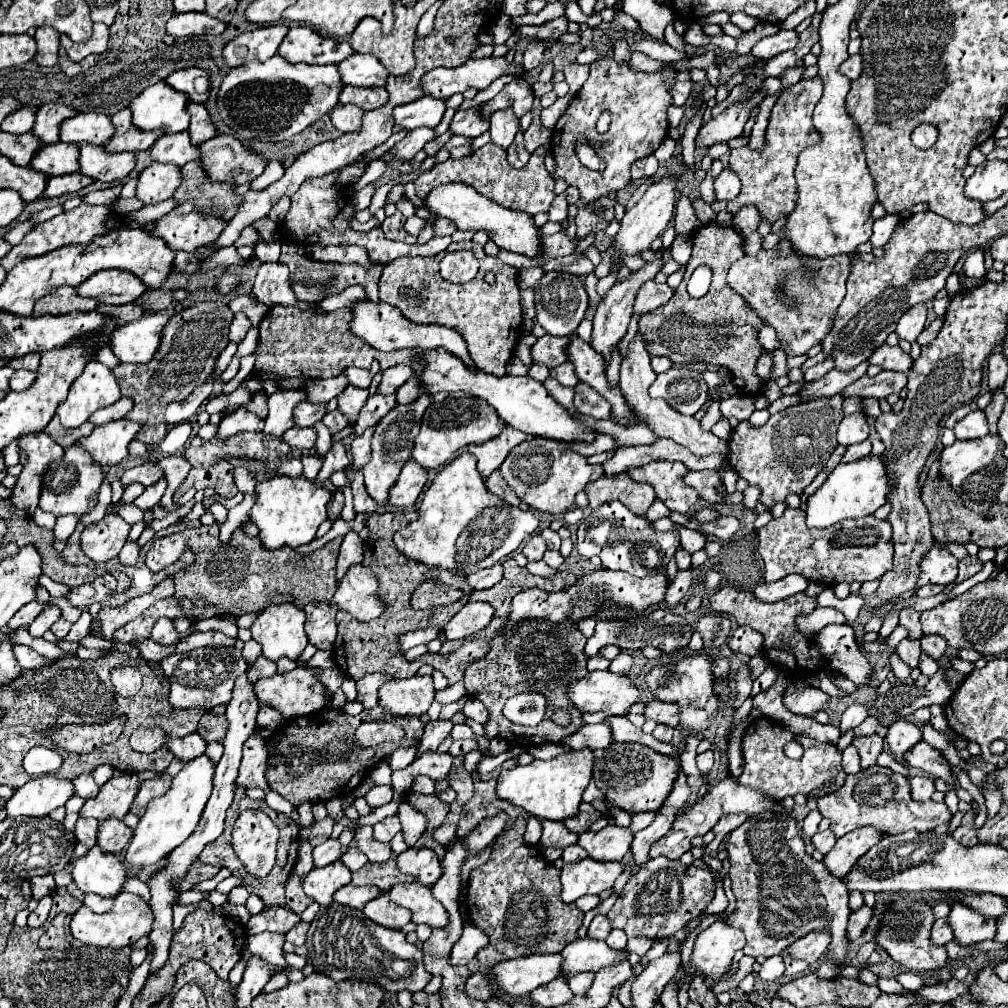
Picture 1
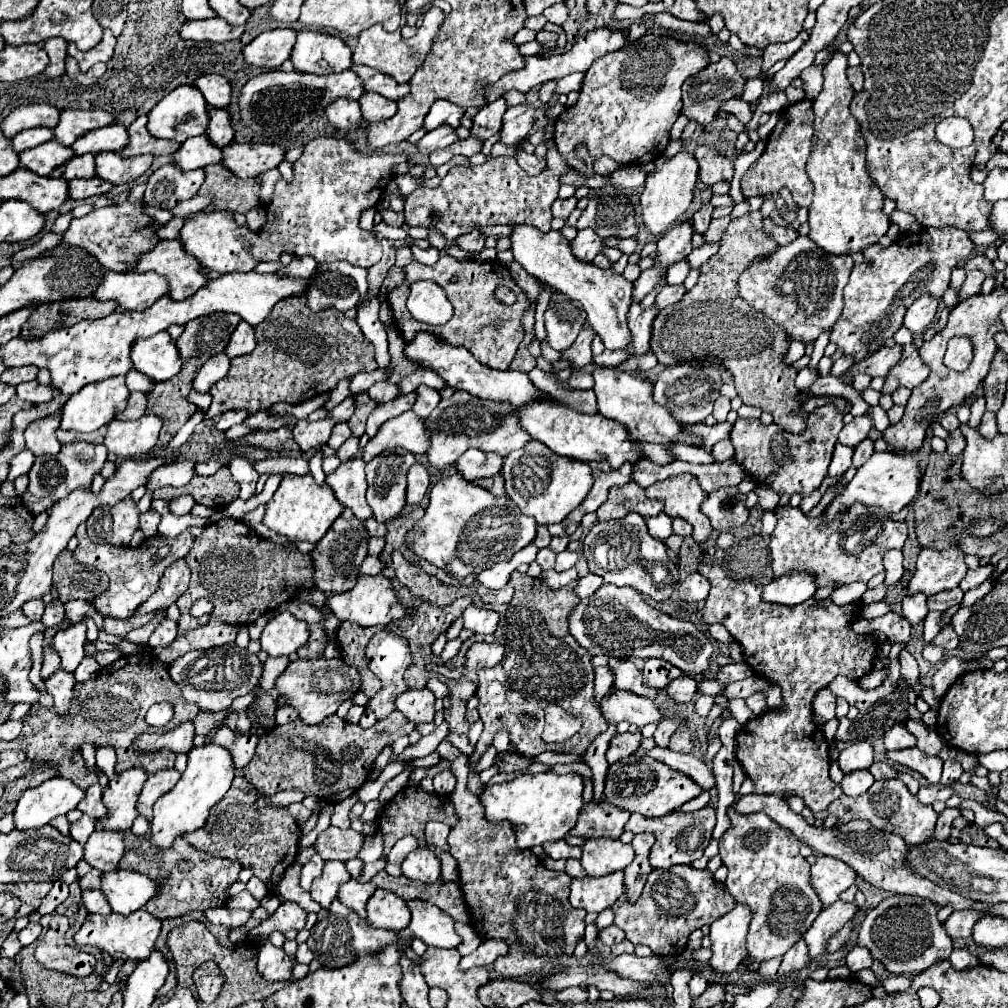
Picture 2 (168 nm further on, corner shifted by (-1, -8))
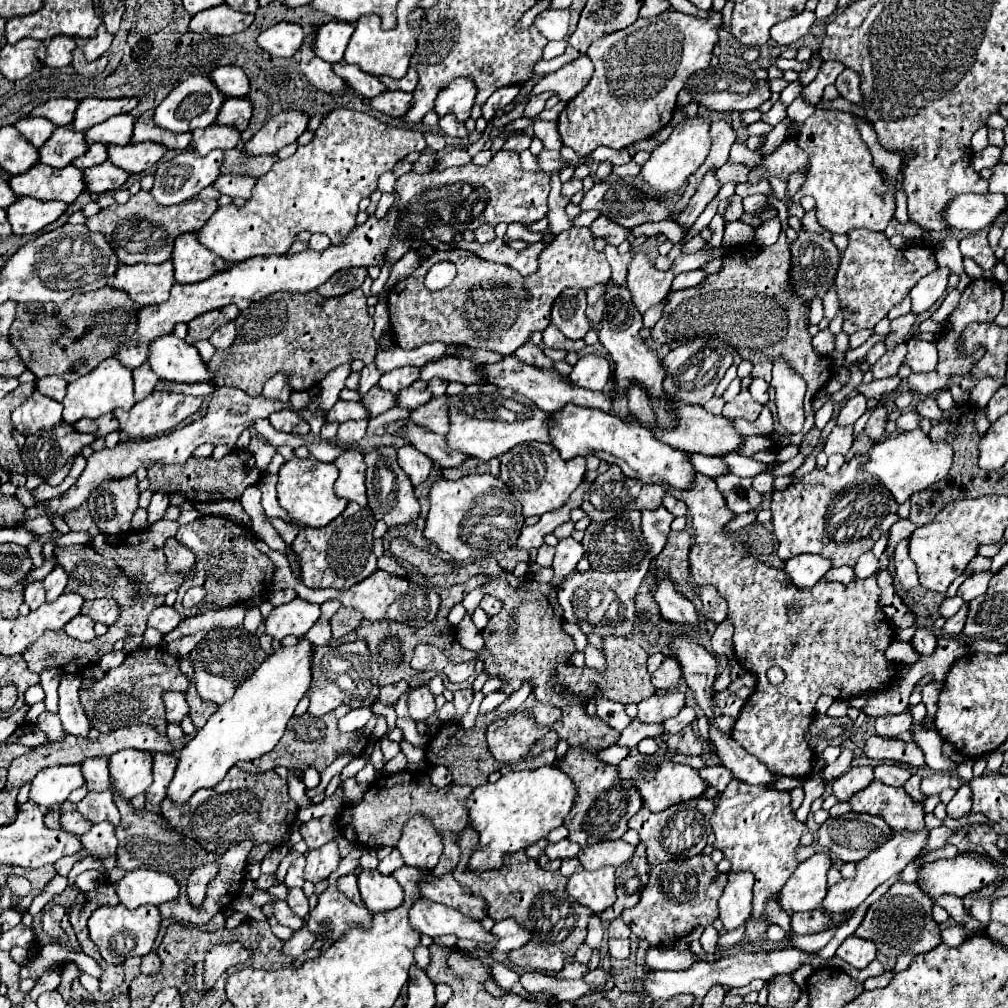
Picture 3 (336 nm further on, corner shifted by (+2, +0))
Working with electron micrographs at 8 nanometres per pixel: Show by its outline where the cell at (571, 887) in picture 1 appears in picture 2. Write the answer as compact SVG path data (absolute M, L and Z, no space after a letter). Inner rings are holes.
M615 871L603 877L585 875L583 879L571 881L569 901L573 907L601 913L603 909L611 907L621 893L623 893L623 871Z

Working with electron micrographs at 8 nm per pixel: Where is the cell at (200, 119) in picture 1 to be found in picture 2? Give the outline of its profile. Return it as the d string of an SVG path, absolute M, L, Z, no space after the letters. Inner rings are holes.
M207 109L209 115L209 127L205 135L209 137L211 143L217 147L225 147L227 143L233 141L233 129L229 121L229 113L225 109Z

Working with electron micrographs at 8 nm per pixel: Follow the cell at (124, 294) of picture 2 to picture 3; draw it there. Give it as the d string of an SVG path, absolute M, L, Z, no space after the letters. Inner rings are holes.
M170 261L160 265L120 265L112 285L126 291L138 307L158 305L168 301L174 285L174 265Z

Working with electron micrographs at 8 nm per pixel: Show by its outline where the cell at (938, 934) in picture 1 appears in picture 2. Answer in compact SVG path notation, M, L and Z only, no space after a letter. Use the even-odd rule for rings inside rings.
M971 909L967 911L953 911L951 917L943 923L947 935L957 941L957 939L969 939L971 937L971 925L975 925L975 921L983 917L981 913L971 913Z

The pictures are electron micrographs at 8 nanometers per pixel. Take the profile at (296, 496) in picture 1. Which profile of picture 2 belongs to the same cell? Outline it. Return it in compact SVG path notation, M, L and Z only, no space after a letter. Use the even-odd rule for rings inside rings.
M285 475L273 499L267 503L263 525L287 537L289 541L317 543L341 513L343 513L343 505L331 493L329 485L317 485L311 475L303 475L303 477Z

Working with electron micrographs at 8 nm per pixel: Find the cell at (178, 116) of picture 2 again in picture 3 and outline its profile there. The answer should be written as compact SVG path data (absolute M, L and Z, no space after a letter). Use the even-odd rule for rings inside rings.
M192 75L184 83L180 83L176 89L172 89L170 95L156 107L154 121L160 127L170 129L174 133L204 129L216 121L218 111L224 101L226 101L226 95L222 95L220 89L216 85L212 85L212 79L208 75Z

